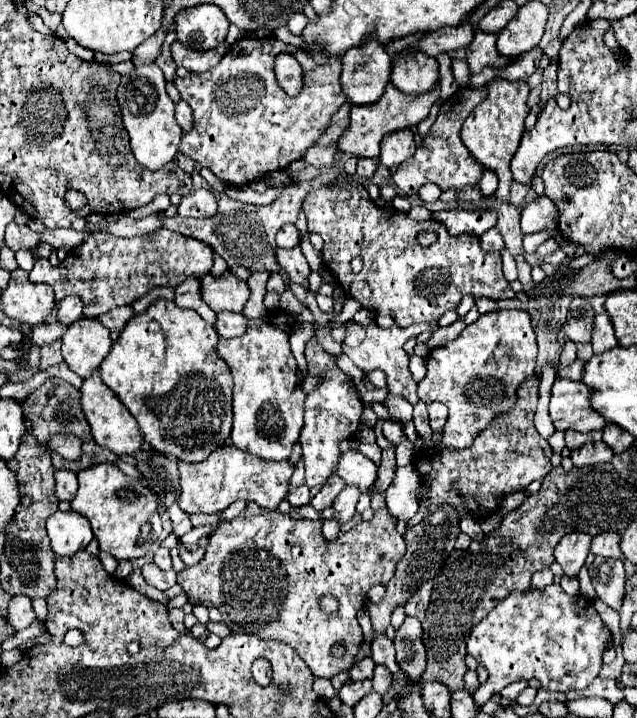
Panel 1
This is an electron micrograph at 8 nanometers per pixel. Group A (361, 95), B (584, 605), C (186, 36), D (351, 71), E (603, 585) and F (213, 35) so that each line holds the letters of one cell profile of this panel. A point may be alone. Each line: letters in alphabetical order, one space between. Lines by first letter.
A D
B
C F
E

